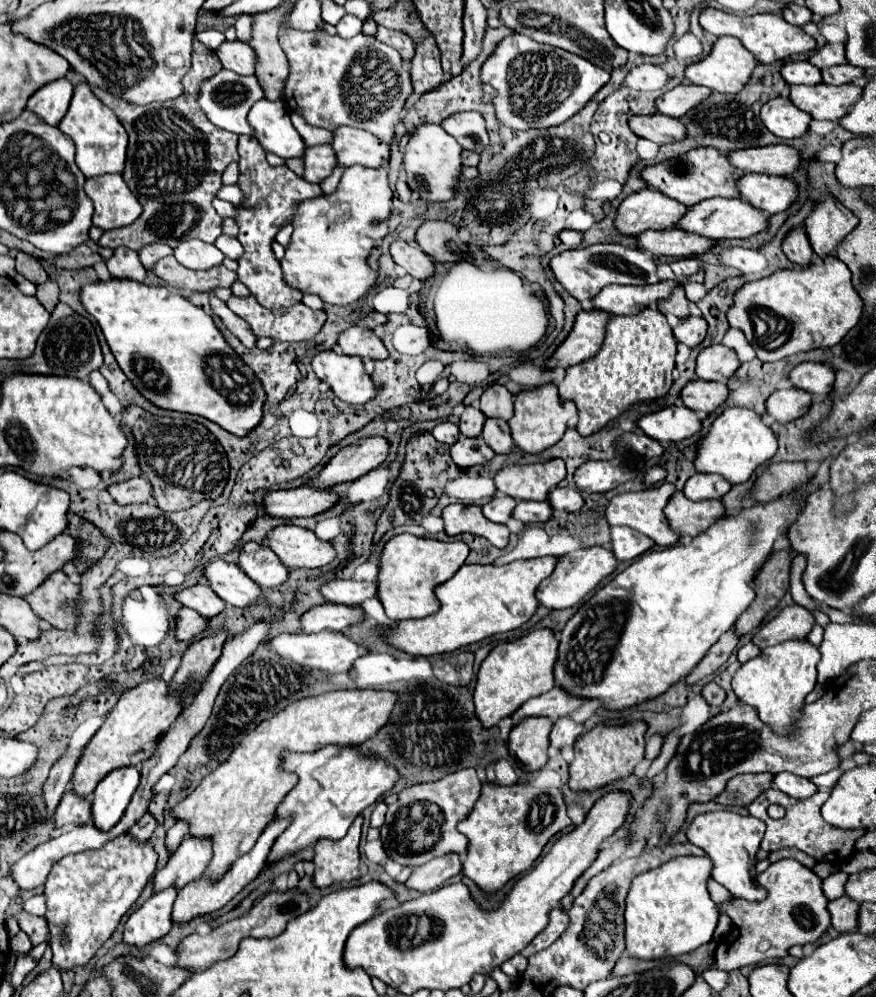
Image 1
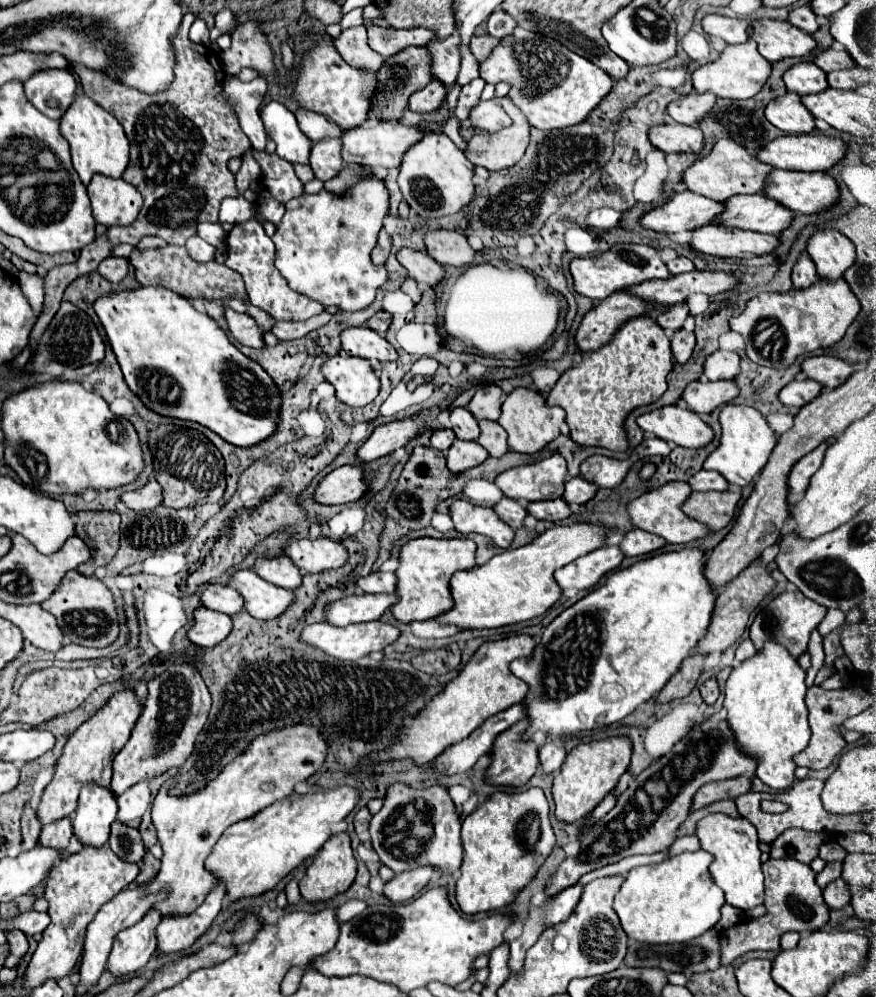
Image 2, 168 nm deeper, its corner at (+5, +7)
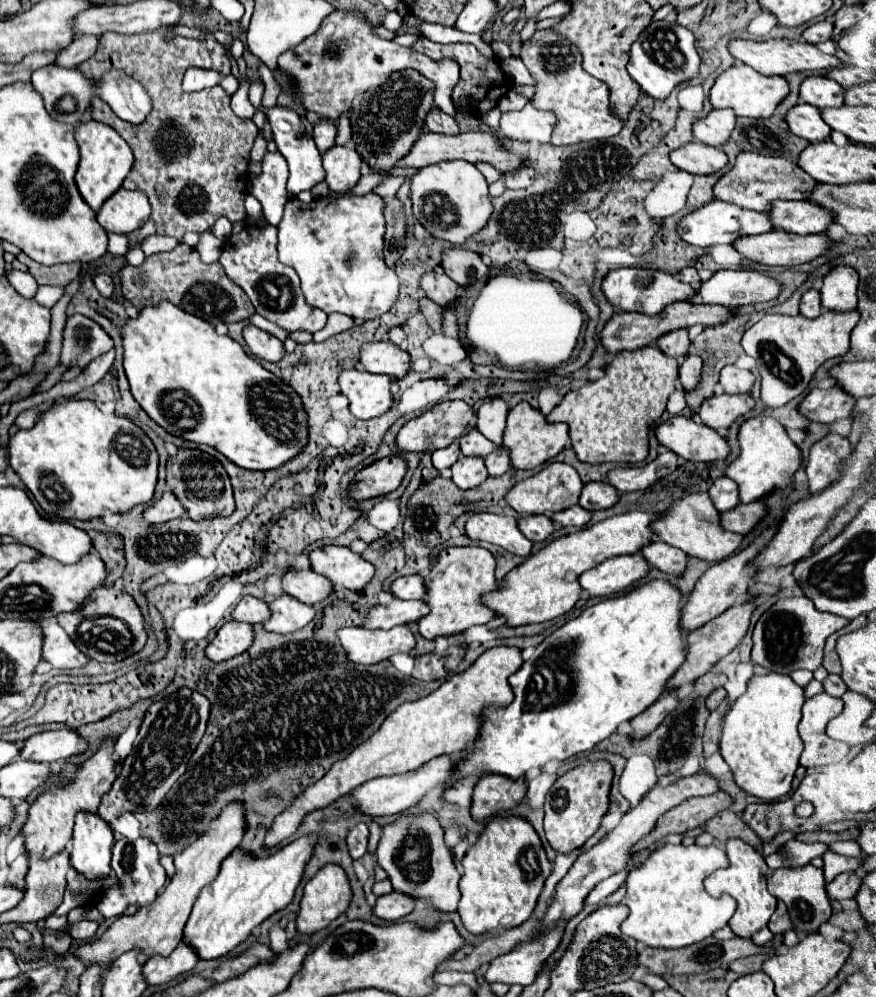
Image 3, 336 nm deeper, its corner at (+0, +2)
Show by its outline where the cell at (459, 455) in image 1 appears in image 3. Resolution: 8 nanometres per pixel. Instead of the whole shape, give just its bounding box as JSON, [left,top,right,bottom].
[453,456,487,490]

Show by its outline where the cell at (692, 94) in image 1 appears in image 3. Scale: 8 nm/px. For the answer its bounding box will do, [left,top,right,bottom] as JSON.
[693,108,737,148]

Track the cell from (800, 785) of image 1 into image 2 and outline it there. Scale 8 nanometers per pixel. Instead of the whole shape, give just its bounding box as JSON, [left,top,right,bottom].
[724,641,810,791]

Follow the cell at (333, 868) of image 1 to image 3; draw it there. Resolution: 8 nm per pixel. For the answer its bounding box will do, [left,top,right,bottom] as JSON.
[297,864,349,934]

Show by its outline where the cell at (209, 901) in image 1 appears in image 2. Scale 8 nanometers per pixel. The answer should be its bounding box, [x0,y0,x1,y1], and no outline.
[156,881,226,953]

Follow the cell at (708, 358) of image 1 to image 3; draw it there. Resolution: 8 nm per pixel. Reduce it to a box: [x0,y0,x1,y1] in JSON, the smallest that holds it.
[719,366,755,394]

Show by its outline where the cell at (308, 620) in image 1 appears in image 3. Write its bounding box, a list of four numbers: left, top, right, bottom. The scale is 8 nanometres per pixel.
[365,600,431,630]

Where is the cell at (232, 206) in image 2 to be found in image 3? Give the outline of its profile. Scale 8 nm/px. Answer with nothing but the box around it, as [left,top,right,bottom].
[211,218,231,242]

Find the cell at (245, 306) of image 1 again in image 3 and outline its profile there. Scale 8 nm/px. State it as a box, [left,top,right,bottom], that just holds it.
[313,314,355,342]

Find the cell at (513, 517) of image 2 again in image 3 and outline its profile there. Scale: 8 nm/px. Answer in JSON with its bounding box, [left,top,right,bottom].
[519,516,553,542]

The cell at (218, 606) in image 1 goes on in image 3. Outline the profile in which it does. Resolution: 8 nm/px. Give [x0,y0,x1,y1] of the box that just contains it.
[233,596,271,624]

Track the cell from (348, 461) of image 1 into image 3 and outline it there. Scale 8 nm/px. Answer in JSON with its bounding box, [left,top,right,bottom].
[397,400,477,452]

